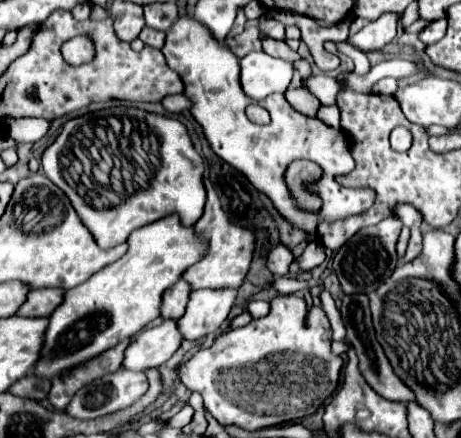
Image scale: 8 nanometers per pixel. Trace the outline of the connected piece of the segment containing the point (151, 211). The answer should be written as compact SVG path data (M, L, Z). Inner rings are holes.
M132 109L132 111L136 111L136 119L144 121L154 131L154 137L160 141L160 167L150 177L150 183L148 183L146 189L140 189L140 191L128 195L126 199L122 199L114 207L108 207L108 209L90 207L84 201L84 197L74 187L70 187L62 177L60 153L62 153L68 137L76 131L76 127L74 127L74 123L78 123L76 119L66 121L62 125L62 131L56 137L56 141L42 153L42 171L44 171L44 175L50 181L54 181L68 195L68 199L72 201L72 207L76 209L80 219L86 223L86 227L92 231L94 239L98 241L98 245L102 249L110 249L110 247L114 247L118 243L124 243L134 229L138 229L142 225L148 225L148 223L154 223L158 217L166 217L166 215L170 215L174 211L178 211L184 225L194 225L202 217L204 203L206 203L206 189L204 189L204 181L202 181L204 161L196 153L196 149L194 149L194 145L190 141L190 135L186 131L186 125L180 123L178 119L170 119L166 115L146 113L146 111L140 111L140 109Z

